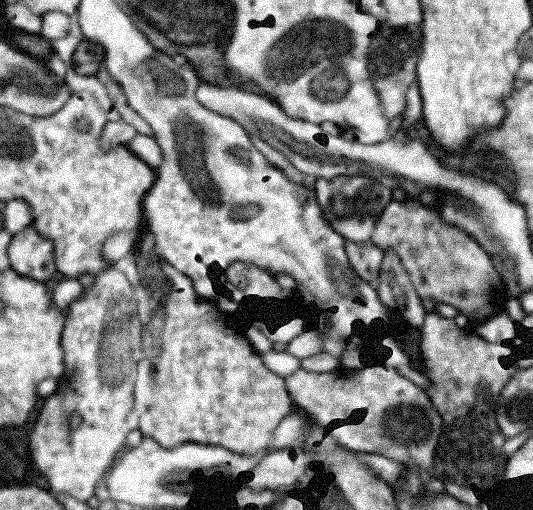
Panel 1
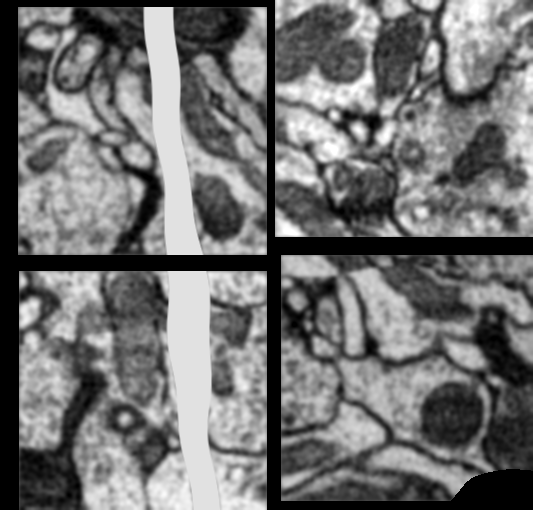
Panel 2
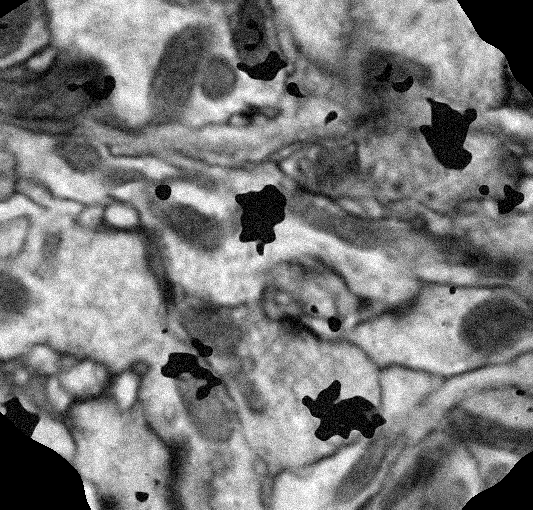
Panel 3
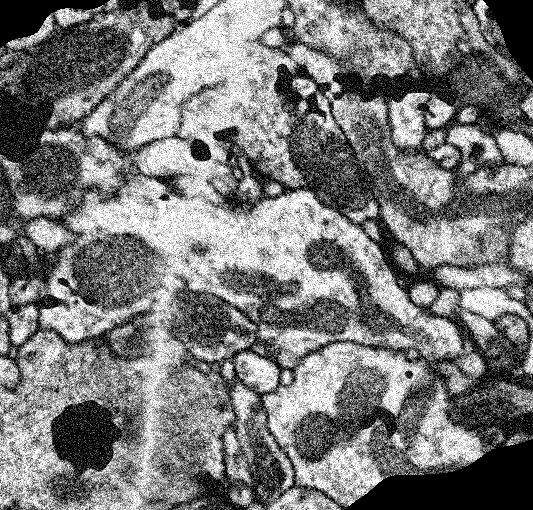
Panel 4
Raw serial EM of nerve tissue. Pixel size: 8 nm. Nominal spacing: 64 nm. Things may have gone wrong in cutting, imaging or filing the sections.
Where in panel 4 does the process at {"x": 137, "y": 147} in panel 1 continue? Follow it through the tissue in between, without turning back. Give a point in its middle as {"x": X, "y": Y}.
{"x": 420, "y": 293}

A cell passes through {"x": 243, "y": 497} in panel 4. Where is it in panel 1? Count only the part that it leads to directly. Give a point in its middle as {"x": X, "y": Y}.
{"x": 477, "y": 206}

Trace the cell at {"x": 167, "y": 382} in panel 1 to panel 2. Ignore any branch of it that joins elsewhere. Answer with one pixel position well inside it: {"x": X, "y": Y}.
{"x": 258, "y": 397}

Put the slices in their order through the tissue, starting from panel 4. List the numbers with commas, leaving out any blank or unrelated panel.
4, 2, 3, 1

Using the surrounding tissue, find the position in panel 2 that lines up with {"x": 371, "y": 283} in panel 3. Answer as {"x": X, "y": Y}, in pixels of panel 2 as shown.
{"x": 385, "y": 325}

